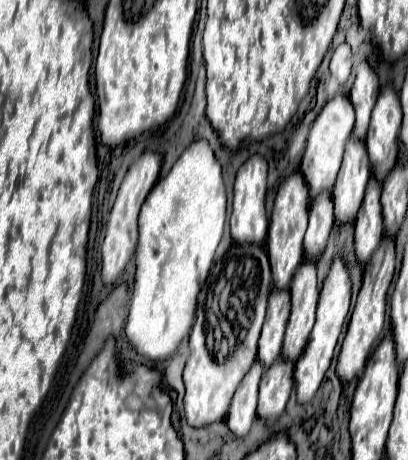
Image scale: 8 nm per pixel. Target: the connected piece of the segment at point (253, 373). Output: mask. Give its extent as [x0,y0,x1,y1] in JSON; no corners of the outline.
[226,360,264,438]

